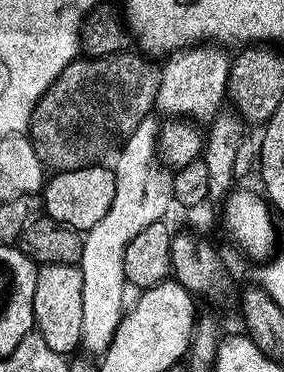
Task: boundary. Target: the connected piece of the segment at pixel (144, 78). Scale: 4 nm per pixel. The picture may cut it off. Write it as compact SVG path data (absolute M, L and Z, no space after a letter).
M129 49L121 51L119 55L107 55L106 57L98 57L97 59L89 59L87 57L77 57L73 59L70 65L66 65L66 69L62 69L62 73L53 81L46 89L46 93L36 102L36 107L32 111L32 119L28 122L28 130L26 135L31 140L34 153L40 158L43 166L53 171L69 171L70 169L78 169L79 167L91 167L97 162L96 159L111 143L119 144L121 141L128 139L130 133L134 133L134 129L138 129L138 125L143 119L149 118L153 114L156 98L158 97L158 81L160 80L161 64L155 58L149 57L144 53L137 53L135 50Z

